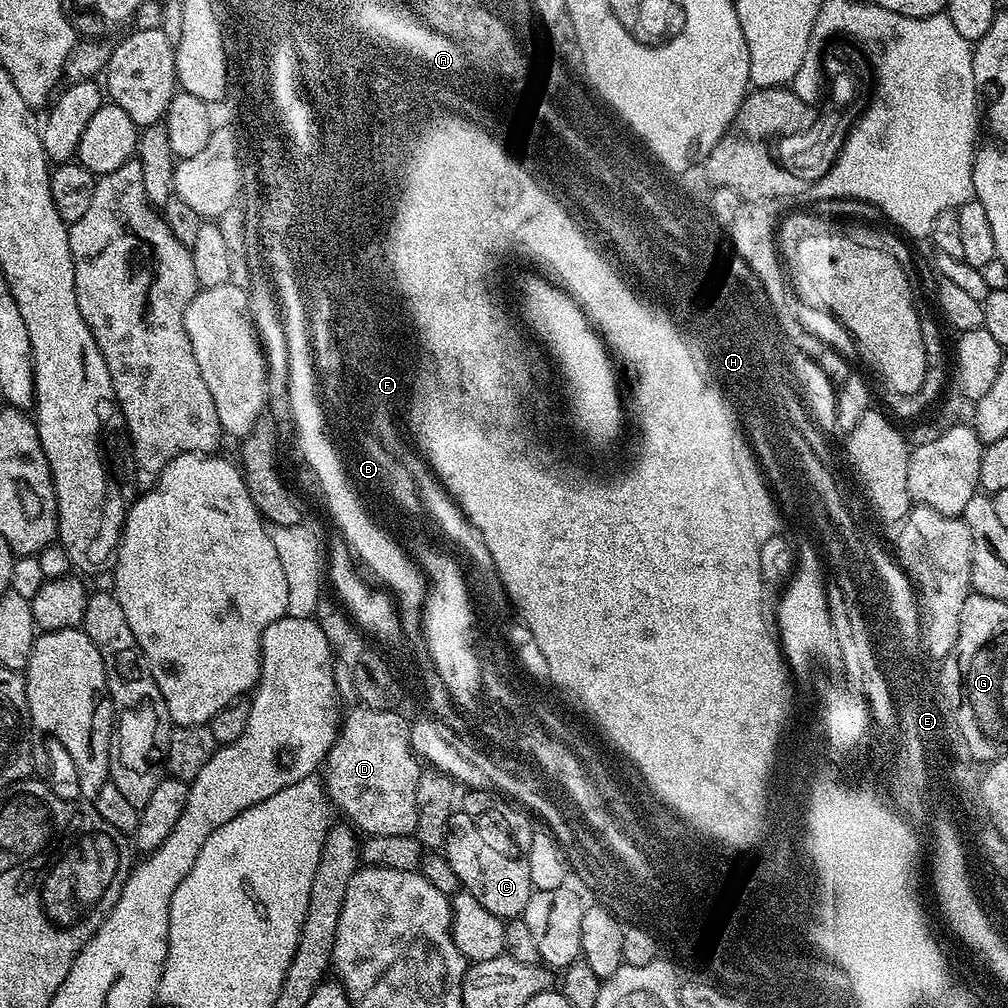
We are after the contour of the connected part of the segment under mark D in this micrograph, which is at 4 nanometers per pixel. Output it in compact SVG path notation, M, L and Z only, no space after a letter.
M363 706L353 707L353 712L343 717L340 730L336 733L336 741L331 750L328 751L326 769L328 768L328 780L326 776L326 791L333 809L345 812L347 823L361 833L368 836L411 836L418 826L418 778L422 771L422 760L412 750L411 734L409 732L409 721L404 721L396 710L385 710L382 708L365 708Z

